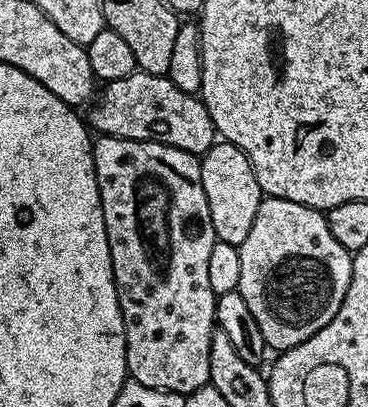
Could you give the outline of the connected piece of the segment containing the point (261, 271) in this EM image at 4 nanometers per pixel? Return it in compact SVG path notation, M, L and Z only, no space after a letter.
M277 197L261 200L258 215L254 215L254 227L250 227L250 235L246 235L238 248L242 259L238 292L246 299L246 307L254 314L269 350L283 351L310 339L310 335L322 331L322 327L338 315L338 307L342 307L342 299L346 299L346 287L350 287L352 254L330 235L328 218L321 210Z

